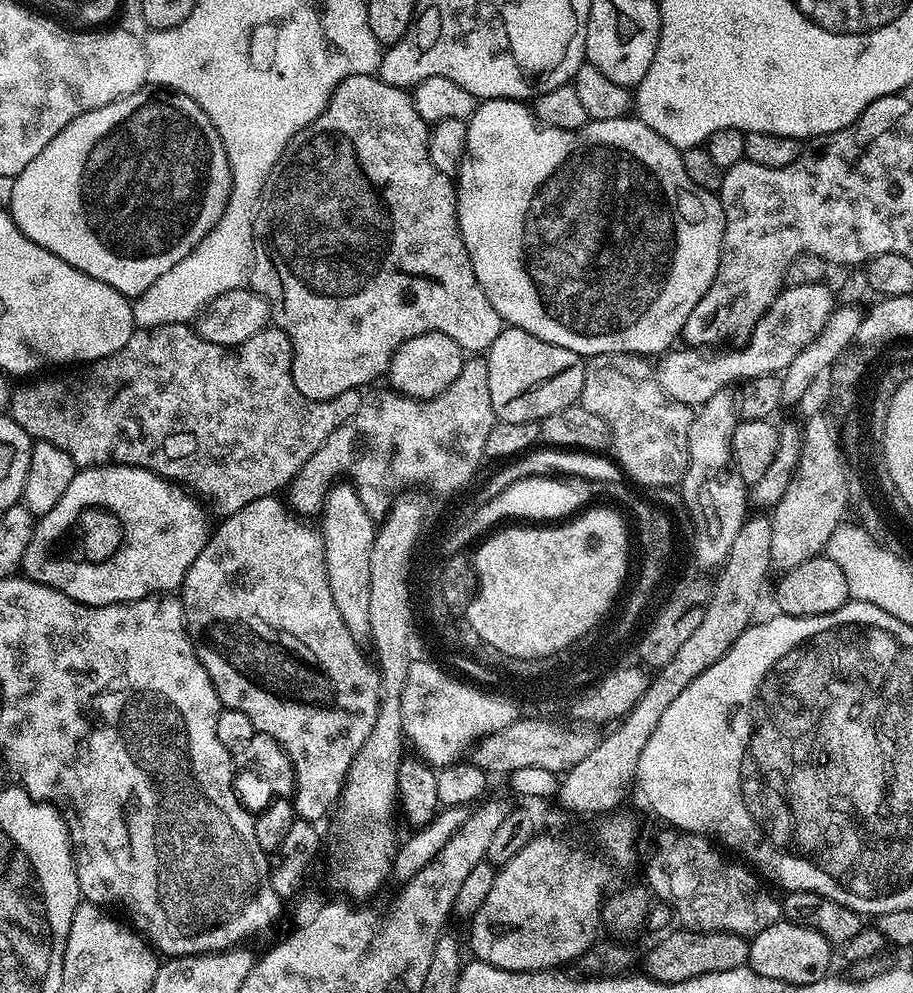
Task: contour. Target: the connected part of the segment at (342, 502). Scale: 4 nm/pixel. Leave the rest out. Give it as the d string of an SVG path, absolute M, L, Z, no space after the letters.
M334 483L324 500L324 557L334 606L338 606L338 614L342 614L352 636L364 638L370 632L370 550L374 547L378 524L372 521L369 505L360 497L355 483L347 483Z

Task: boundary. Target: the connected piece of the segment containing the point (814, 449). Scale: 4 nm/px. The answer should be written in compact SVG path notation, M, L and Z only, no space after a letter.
M805 419L802 427L804 445L796 473L792 476L790 486L786 486L786 494L782 494L782 502L778 502L770 512L770 558L772 568L780 574L821 555L827 549L834 530L839 526L839 520L846 516L843 511L843 472L839 467L844 458L838 454L833 431L825 424L825 419Z

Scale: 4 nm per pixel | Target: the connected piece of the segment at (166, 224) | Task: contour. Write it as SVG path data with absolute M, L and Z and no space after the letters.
M141 90L118 98L101 108L95 108L89 112L83 112L70 126L63 128L57 136L14 178L14 194L10 205L10 215L12 221L23 230L38 246L42 246L46 251L52 252L58 258L62 258L70 266L90 274L90 278L98 278L106 282L114 290L118 290L124 296L135 298L142 295L149 286L156 281L170 266L182 262L202 242L202 238L212 229L222 218L224 208L228 205L228 196L232 192L232 171L226 158L226 150L222 146L222 138L218 130L210 122L210 118L188 96L181 92L171 90L152 90L148 92Z

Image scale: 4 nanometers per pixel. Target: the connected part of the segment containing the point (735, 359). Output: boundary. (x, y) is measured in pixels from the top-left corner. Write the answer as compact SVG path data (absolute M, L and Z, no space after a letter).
M821 282L810 286L785 287L747 333L748 341L741 348L701 350L696 346L680 346L663 353L659 357L660 365L654 368L656 380L670 398L689 406L699 406L714 398L714 394L731 389L743 381L783 373L790 362L798 358L801 350L822 334L837 307L837 297L833 289L828 289L826 285Z

